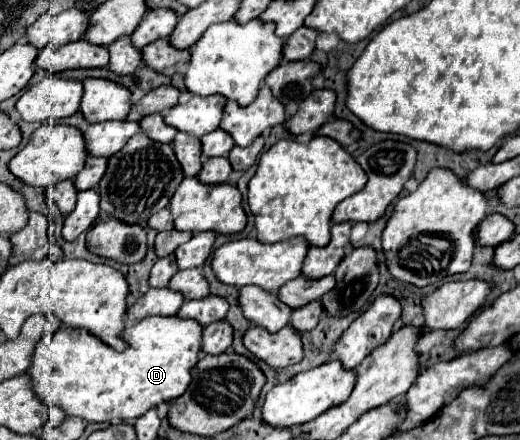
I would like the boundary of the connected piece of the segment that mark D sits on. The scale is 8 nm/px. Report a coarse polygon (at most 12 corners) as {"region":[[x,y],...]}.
{"region":[[146,317],[118,353],[44,335],[34,393],[84,423],[132,423],[178,399],[202,325]]}

